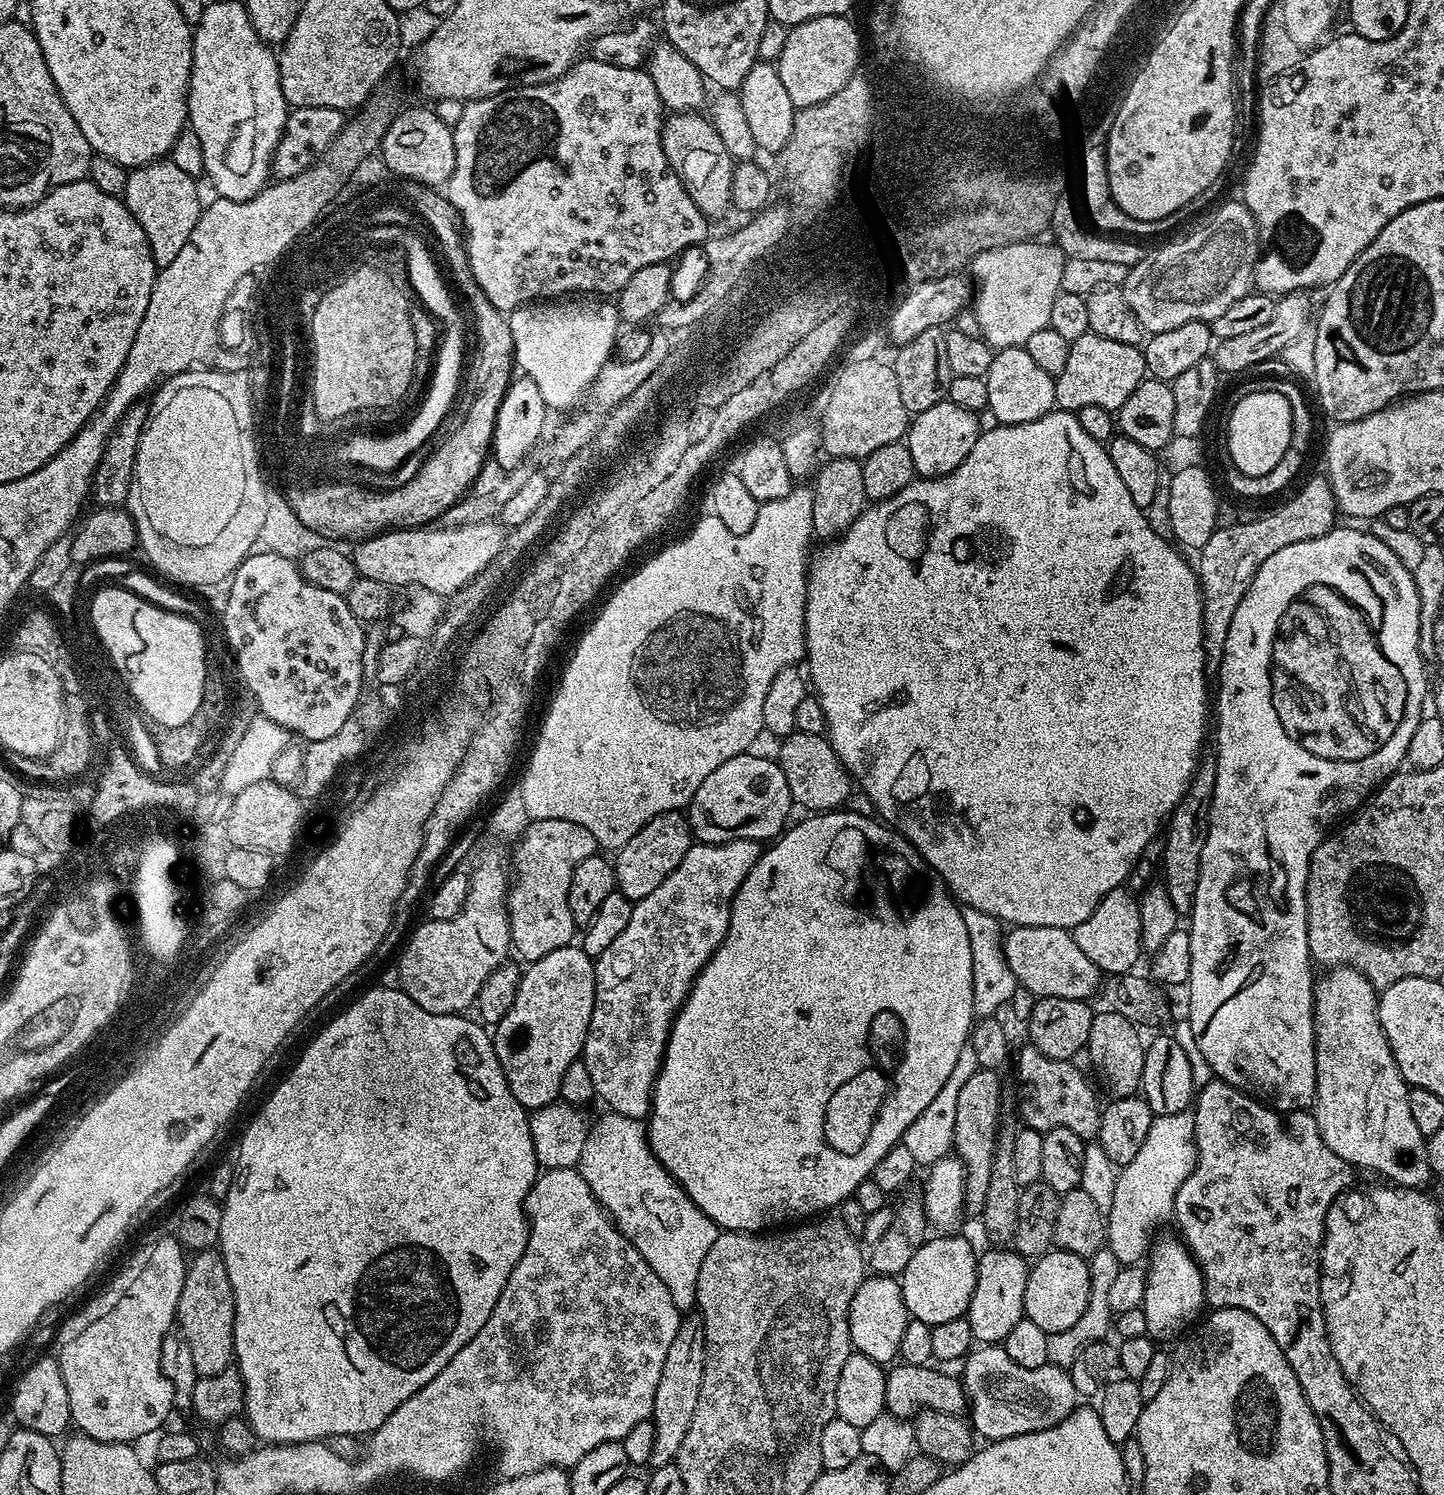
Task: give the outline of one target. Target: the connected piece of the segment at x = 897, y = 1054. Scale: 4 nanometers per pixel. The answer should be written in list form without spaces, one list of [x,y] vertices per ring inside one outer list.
[[[833,810],[809,815],[807,817],[809,820],[804,820],[801,824],[796,825],[793,823],[779,839],[769,843],[761,851],[758,862],[750,870],[750,874],[746,874],[746,878],[734,898],[732,913],[730,914],[730,926],[726,930],[726,938],[722,942],[722,946],[718,946],[718,950],[708,959],[704,969],[696,975],[696,980],[688,992],[688,997],[684,1000],[684,1005],[677,1012],[676,1019],[672,1021],[668,1044],[664,1048],[664,1060],[660,1064],[656,1084],[652,1087],[652,1107],[646,1117],[650,1150],[656,1155],[658,1162],[662,1162],[665,1170],[684,1187],[684,1193],[694,1202],[694,1206],[698,1206],[698,1210],[702,1210],[702,1214],[706,1214],[706,1218],[710,1218],[716,1223],[717,1228],[725,1232],[760,1234],[765,1230],[775,1229],[772,1228],[775,1224],[784,1224],[787,1220],[797,1219],[796,1221],[799,1221],[801,1218],[812,1218],[817,1214],[827,1213],[824,1212],[827,1208],[839,1209],[844,1201],[853,1199],[858,1186],[862,1186],[862,1182],[871,1177],[874,1166],[878,1166],[878,1162],[882,1162],[882,1158],[886,1158],[886,1154],[894,1145],[903,1141],[907,1127],[922,1114],[922,1110],[928,1107],[930,1102],[934,1101],[950,1074],[953,1073],[954,1066],[957,1065],[958,1054],[961,1053],[963,1047],[969,1045],[969,1037],[974,1027],[974,987],[973,975],[971,974],[970,937],[966,934],[965,923],[962,922],[961,905],[948,891],[944,879],[928,867],[925,860],[916,852],[916,847],[904,839],[895,827],[889,826],[871,815],[869,815],[870,817],[859,816],[856,812],[848,811]]]

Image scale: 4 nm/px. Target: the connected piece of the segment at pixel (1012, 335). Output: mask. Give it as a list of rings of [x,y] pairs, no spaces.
[[[1027,239],[1016,242],[1002,243],[1000,247],[986,249],[978,253],[971,259],[971,262],[969,264],[969,271],[973,272],[976,279],[980,280],[980,284],[977,283],[976,286],[976,293],[972,302],[972,311],[979,324],[979,333],[981,334],[981,337],[995,349],[999,350],[1002,348],[1023,347],[1026,344],[1028,338],[1031,338],[1034,333],[1050,326],[1050,311],[1052,305],[1054,304],[1054,298],[1056,298],[1057,294],[1062,290],[1062,270],[1065,269],[1065,262],[1067,260],[1067,257],[1064,252],[1062,252],[1062,248],[1060,248],[1055,242],[1050,240],[1047,240],[1047,242],[1038,241],[1042,240]]]

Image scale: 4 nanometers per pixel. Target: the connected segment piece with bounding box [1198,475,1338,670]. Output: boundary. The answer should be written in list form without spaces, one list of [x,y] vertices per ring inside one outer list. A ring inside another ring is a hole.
[[[1320,475],[1306,481],[1304,489],[1297,496],[1290,497],[1281,508],[1276,508],[1265,516],[1263,513],[1246,525],[1217,528],[1210,542],[1199,549],[1198,575],[1200,593],[1204,599],[1204,652],[1208,656],[1209,669],[1219,669],[1220,660],[1224,657],[1226,634],[1230,634],[1230,618],[1234,618],[1234,610],[1238,610],[1238,602],[1242,602],[1262,562],[1266,562],[1270,554],[1278,554],[1282,546],[1294,546],[1294,542],[1306,542],[1326,534],[1337,523],[1336,516],[1338,517],[1338,509],[1332,487]]]

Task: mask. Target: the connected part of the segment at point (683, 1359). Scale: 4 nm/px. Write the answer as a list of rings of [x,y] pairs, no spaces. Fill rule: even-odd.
[[[688,1314],[681,1319],[678,1334],[674,1334],[674,1342],[670,1342],[666,1362],[662,1362],[662,1378],[658,1382],[658,1390],[654,1392],[650,1417],[654,1426],[654,1450],[650,1461],[652,1468],[661,1468],[675,1461],[682,1446],[682,1438],[686,1438],[686,1430],[690,1430],[690,1418],[694,1418],[698,1394],[702,1394],[702,1374],[705,1370],[704,1317]]]

